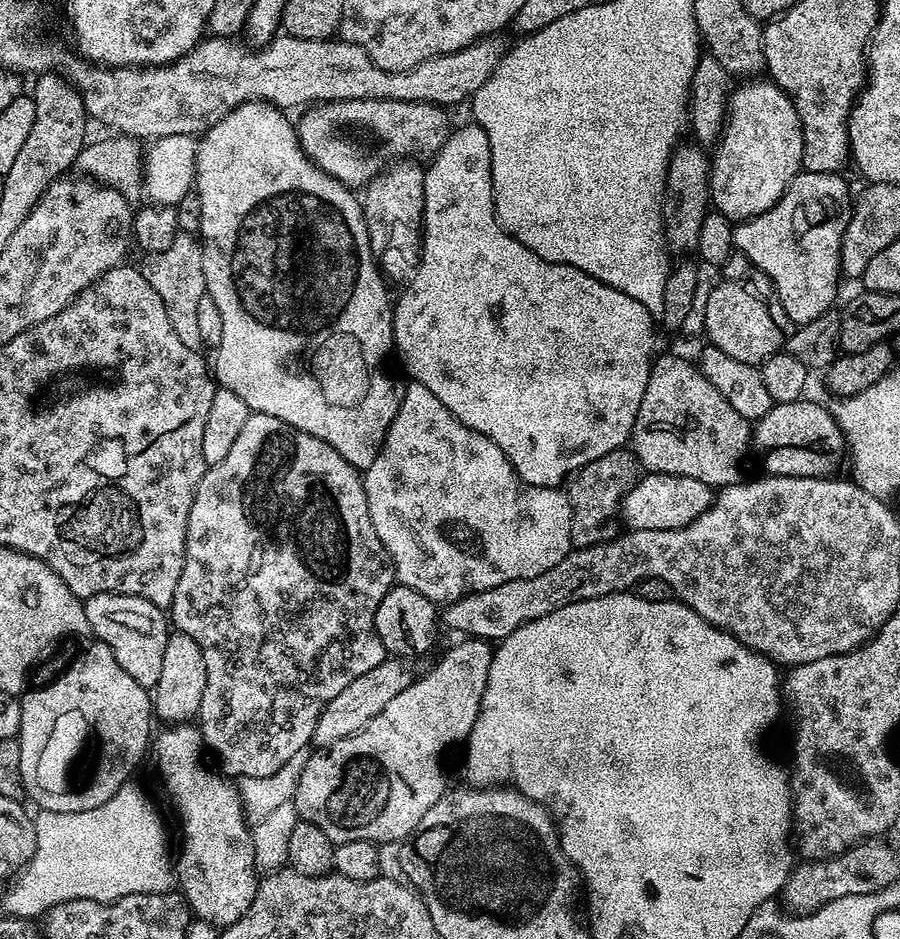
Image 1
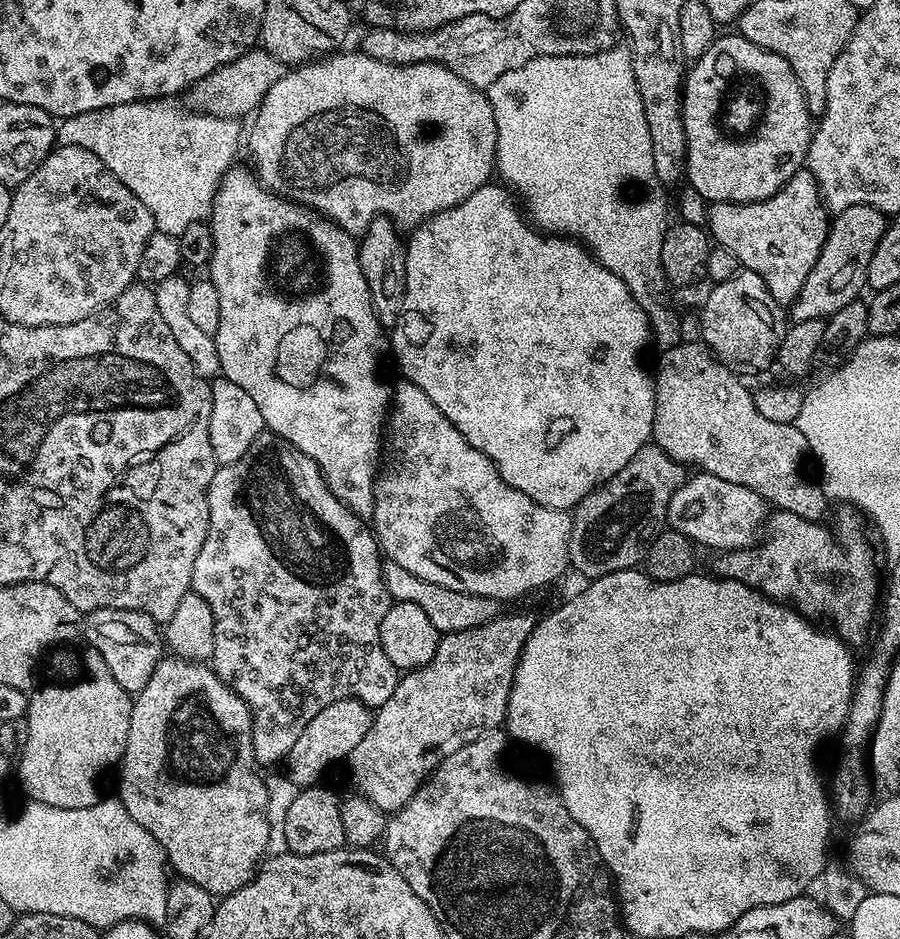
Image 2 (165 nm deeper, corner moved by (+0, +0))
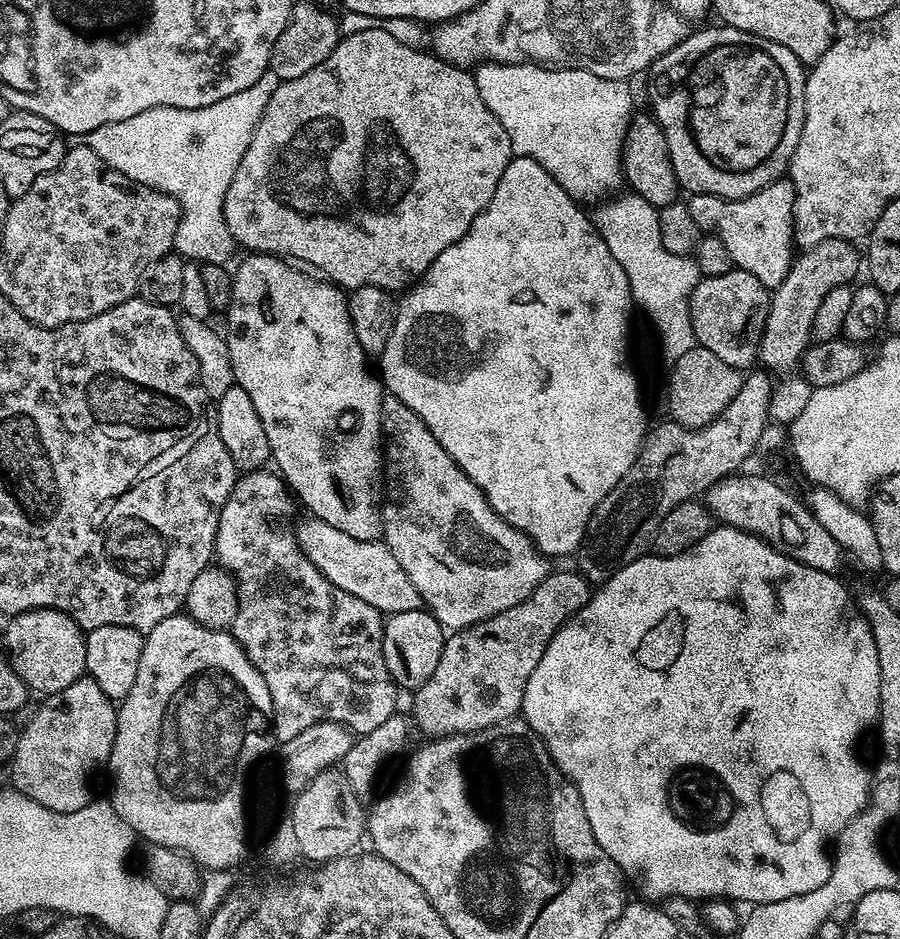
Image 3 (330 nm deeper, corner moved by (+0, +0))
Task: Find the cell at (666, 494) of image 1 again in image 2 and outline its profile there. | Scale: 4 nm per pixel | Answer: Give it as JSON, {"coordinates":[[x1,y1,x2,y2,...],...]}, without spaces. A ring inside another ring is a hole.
{"coordinates":[[697,471,692,475,676,487,668,499,667,527,678,534,686,534,697,546,705,544,715,550,753,547,770,512,766,501,754,494,754,490,734,486,734,482,722,482,722,478,714,478,708,472]]}

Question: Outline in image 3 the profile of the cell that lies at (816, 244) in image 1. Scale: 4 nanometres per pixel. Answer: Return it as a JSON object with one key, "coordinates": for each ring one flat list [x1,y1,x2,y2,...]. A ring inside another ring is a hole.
{"coordinates":[[781,178,741,200,727,200,714,194,692,194,686,203,690,218,694,218,701,233,717,236,726,246,735,267,746,274,754,274,764,288,775,290,787,278,794,259,792,215,795,197,791,180]]}

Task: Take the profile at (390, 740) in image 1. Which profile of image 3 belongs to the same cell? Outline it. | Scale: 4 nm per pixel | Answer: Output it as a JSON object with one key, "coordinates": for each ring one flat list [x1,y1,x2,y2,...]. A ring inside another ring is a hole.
{"coordinates":[[549,571,547,578,532,591,530,598,518,602,518,606,510,606,510,610,502,610,502,614,494,614,494,618,486,618,482,622,472,624,469,628,461,628,453,631,451,635,445,639,442,658,438,658,438,666,434,666,434,674,430,674,428,681,424,683,422,687,415,689,413,695,416,697,412,700,412,712,410,711,410,716,414,721,415,727,419,729,419,731,421,728,421,730,425,732,425,737,439,738,441,736,457,736,463,732,487,730,490,726,501,724,503,720,510,720,521,715,524,707,524,695,526,694,526,682,530,682,530,674,534,674,534,666,538,666,539,660,542,659,542,654,546,654,546,646,550,646,550,638,554,638,556,631,586,603,590,595,590,585,588,581,580,575,579,571,571,571,572,572]]}

